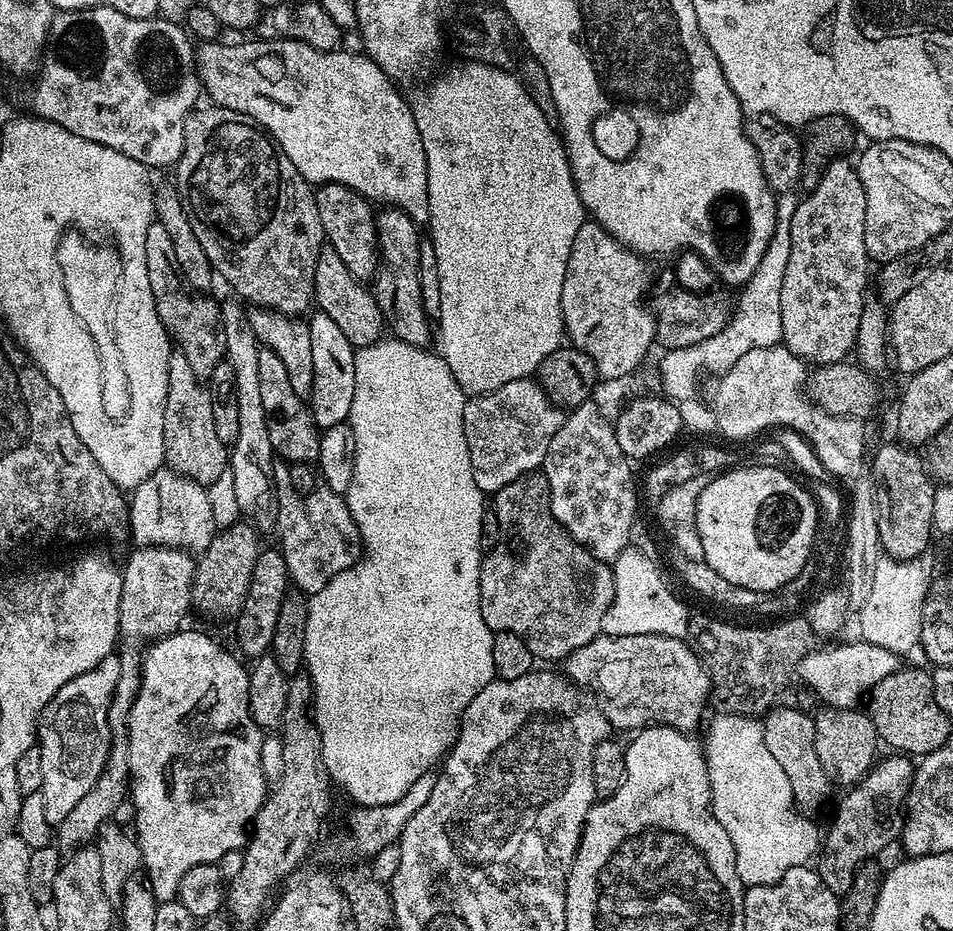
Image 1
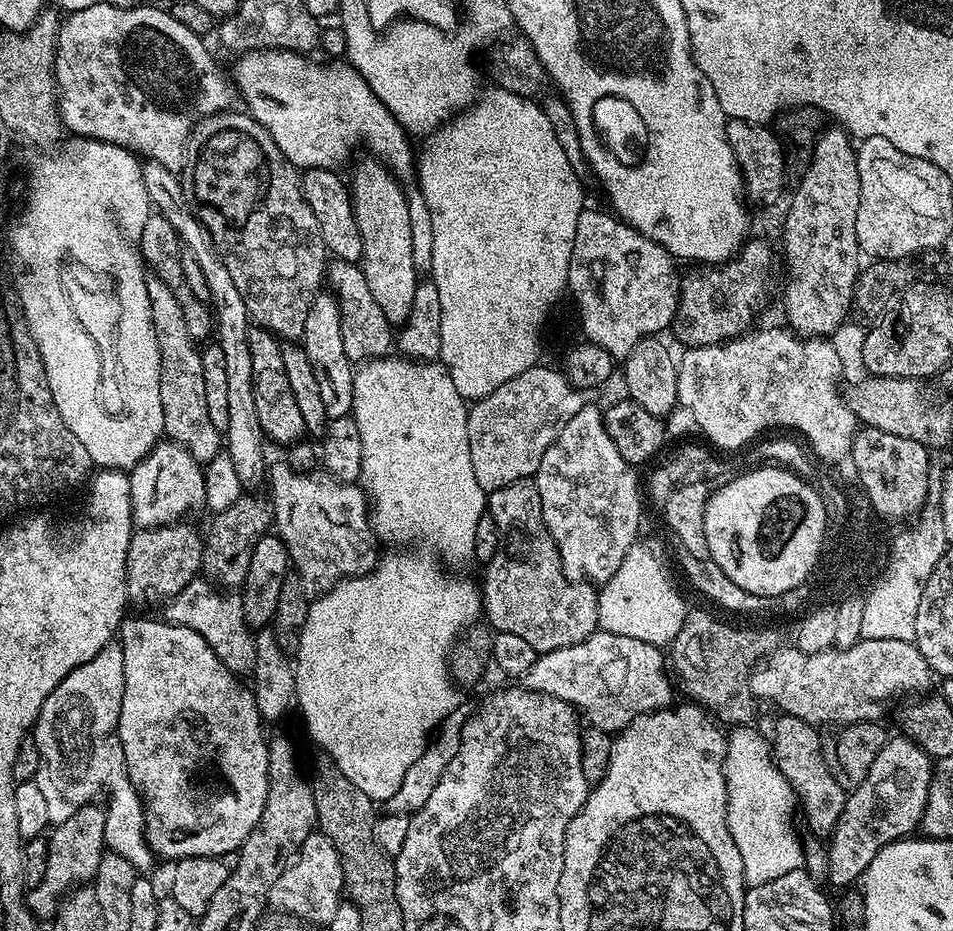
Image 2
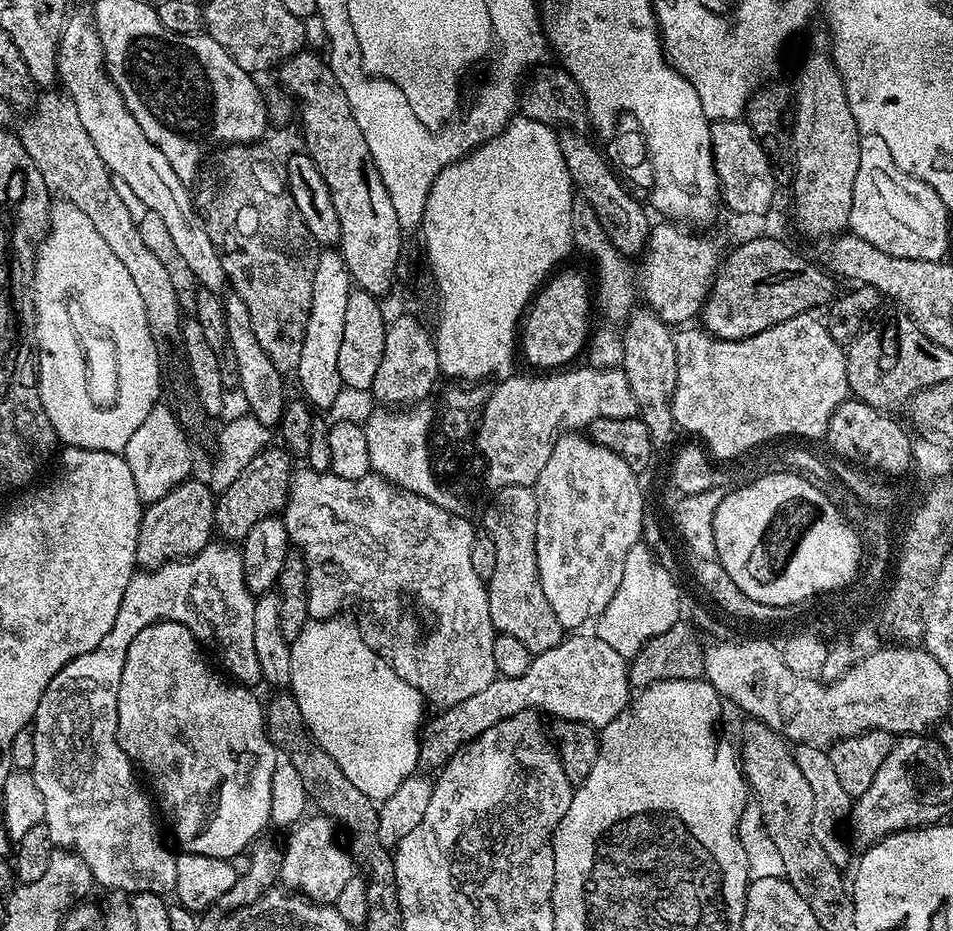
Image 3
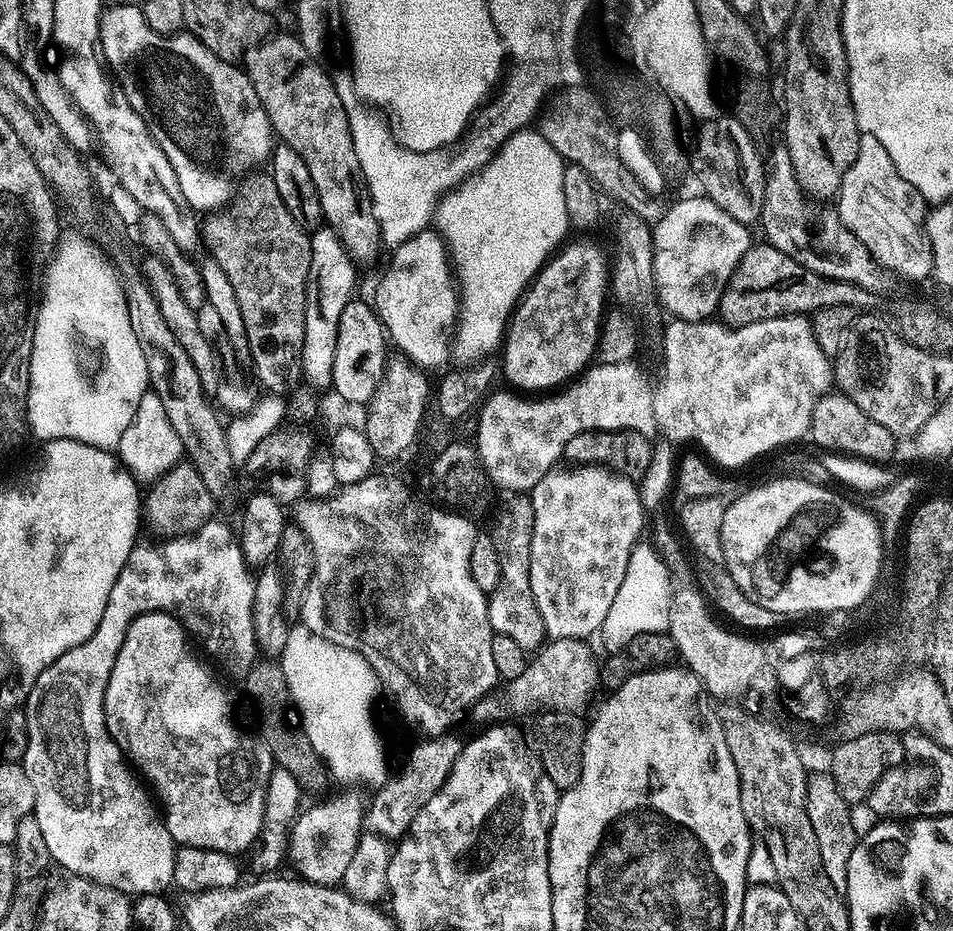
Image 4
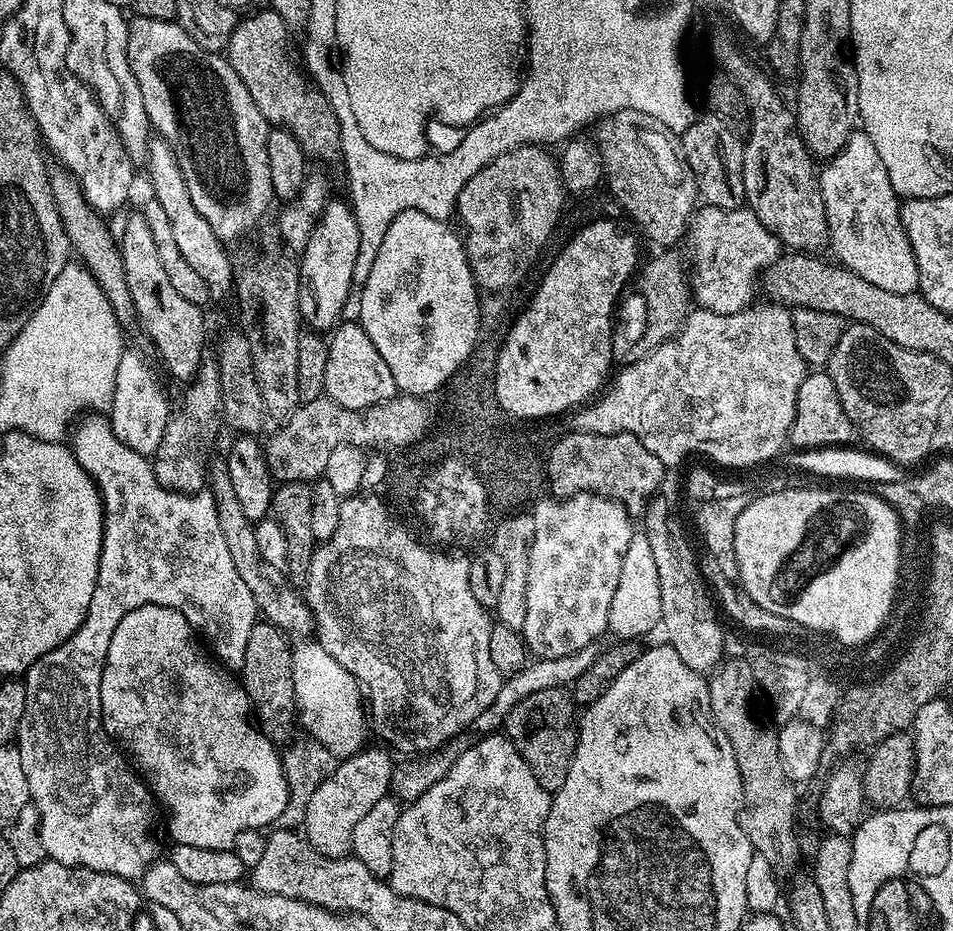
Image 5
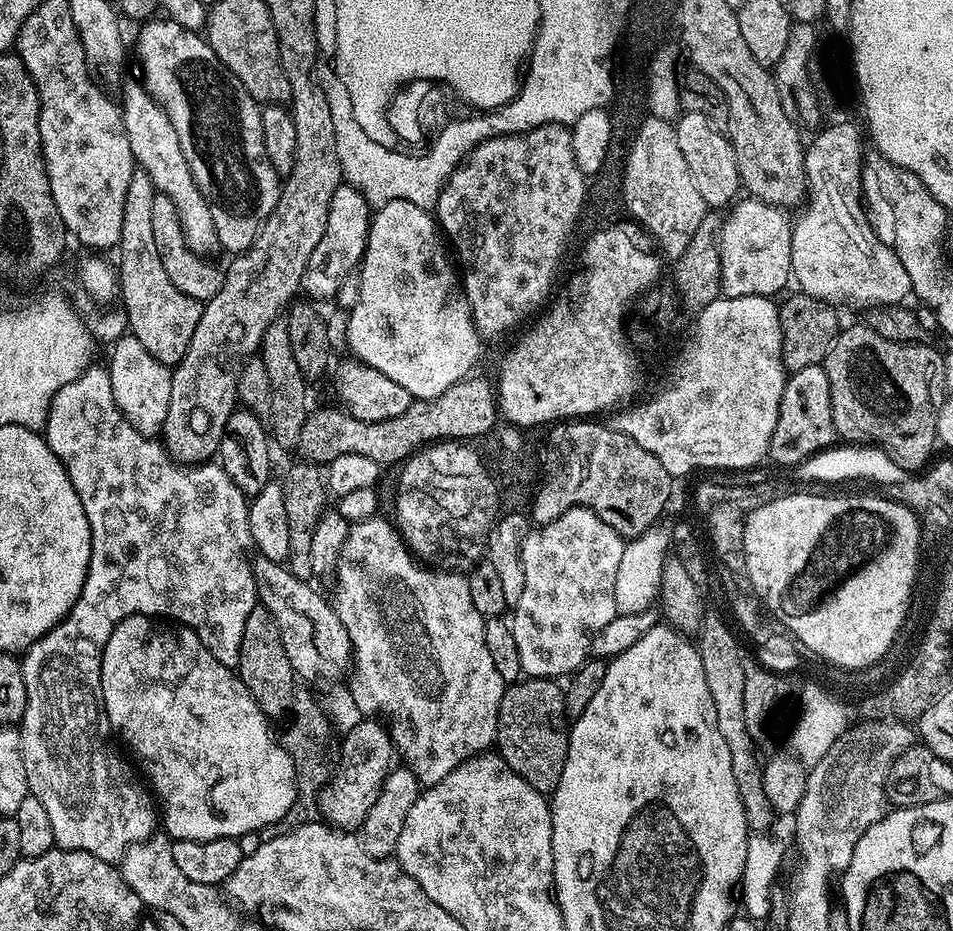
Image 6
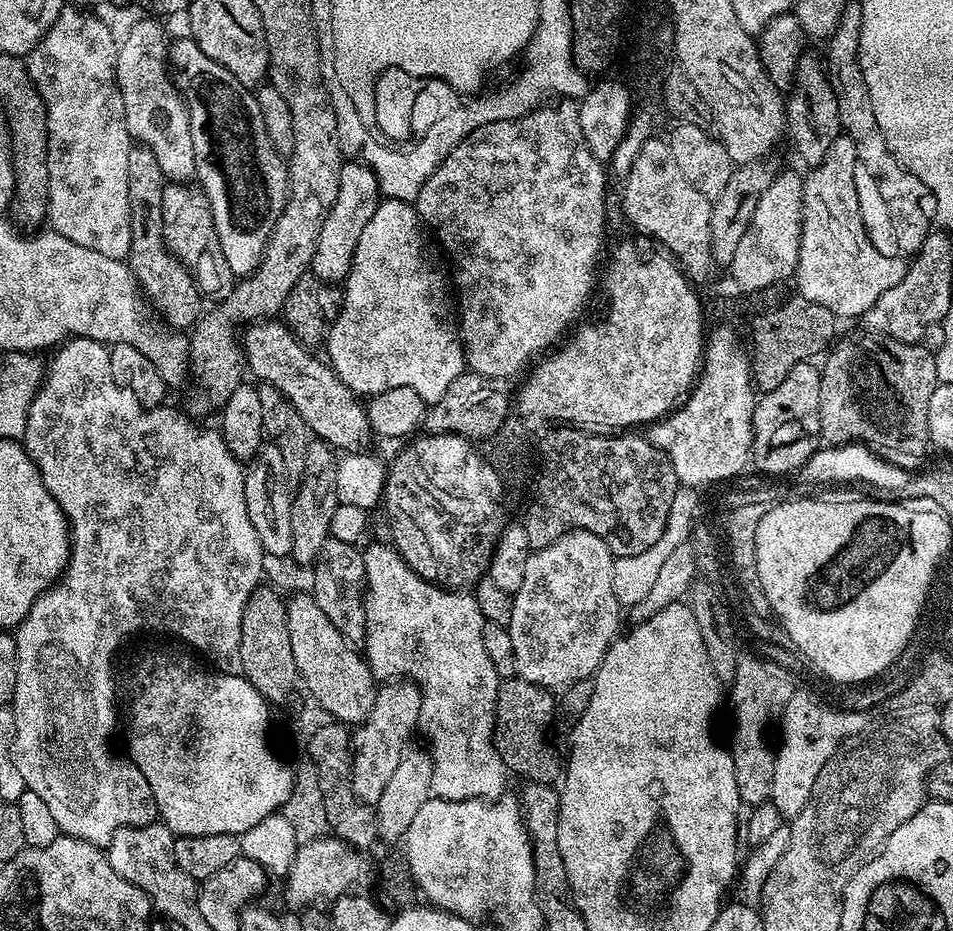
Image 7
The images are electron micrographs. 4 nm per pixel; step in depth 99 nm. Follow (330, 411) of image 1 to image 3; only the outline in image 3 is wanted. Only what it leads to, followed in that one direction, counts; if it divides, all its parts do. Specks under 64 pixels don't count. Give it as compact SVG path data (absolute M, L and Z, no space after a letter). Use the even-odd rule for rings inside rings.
M321 251L318 266L314 268L314 294L310 298L310 318L306 322L306 334L302 342L302 358L298 358L298 366L294 373L295 379L300 379L300 388L304 391L303 399L316 410L334 407L336 399L339 398L340 392L342 393L338 374L338 350L342 346L342 325L346 318L346 302L350 298L353 287L352 276L339 251Z

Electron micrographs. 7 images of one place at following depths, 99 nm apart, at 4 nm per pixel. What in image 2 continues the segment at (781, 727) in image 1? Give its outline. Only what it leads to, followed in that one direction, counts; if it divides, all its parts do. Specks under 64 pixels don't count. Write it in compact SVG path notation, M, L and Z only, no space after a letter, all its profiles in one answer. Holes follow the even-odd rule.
M785 714L779 718L781 720L772 728L772 736L770 732L772 760L778 766L780 773L788 779L788 785L792 787L799 807L800 804L804 807L804 820L812 831L811 835L816 838L831 837L844 809L846 789L838 786L838 782L826 766L820 745L822 736L817 725Z

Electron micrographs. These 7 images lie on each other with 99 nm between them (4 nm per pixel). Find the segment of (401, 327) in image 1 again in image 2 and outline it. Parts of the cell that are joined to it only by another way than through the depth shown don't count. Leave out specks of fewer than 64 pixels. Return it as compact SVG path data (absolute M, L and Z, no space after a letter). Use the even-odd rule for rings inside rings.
M375 159L360 161L350 176L352 209L358 222L358 234L362 234L362 254L360 260L370 282L382 314L394 326L403 324L410 314L414 302L414 290L418 283L418 273L414 266L413 239L410 228L410 206L408 196L396 183L397 177Z

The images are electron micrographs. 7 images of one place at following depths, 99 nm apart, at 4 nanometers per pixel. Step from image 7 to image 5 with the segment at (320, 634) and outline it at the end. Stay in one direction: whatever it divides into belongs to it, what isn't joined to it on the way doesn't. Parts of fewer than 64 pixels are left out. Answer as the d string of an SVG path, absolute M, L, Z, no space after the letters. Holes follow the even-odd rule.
M223 459L211 461L207 483L210 485L212 495L216 497L218 522L222 526L222 538L226 538L226 546L230 549L234 570L238 570L238 575L242 577L242 582L246 582L250 594L254 594L254 602L263 619L289 637L311 637L308 635L313 635L314 621L308 601L302 595L301 589L290 583L284 572L274 570L274 566L270 566L262 558L262 554L258 554L258 538L254 538L256 525L246 518L238 497L234 494L234 486L230 486L228 466Z

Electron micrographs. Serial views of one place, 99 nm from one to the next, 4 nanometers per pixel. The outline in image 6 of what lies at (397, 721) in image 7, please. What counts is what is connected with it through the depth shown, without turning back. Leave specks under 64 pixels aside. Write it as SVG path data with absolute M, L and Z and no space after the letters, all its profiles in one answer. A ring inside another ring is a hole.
M361 718L358 726L343 733L342 739L344 741L340 744L340 752L338 748L338 763L335 765L334 775L319 789L320 812L331 827L356 830L366 814L370 814L370 806L378 802L378 794L386 778L397 767L398 753L387 727L376 718Z

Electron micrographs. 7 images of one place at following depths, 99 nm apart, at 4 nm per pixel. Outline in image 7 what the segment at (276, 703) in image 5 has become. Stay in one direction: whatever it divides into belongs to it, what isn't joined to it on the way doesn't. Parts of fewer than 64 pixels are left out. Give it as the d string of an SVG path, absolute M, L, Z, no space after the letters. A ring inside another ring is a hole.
M258 586L242 610L240 672L269 704L293 695L292 686L298 682L294 650L290 650L290 632L286 630L285 603L285 597L275 587Z

